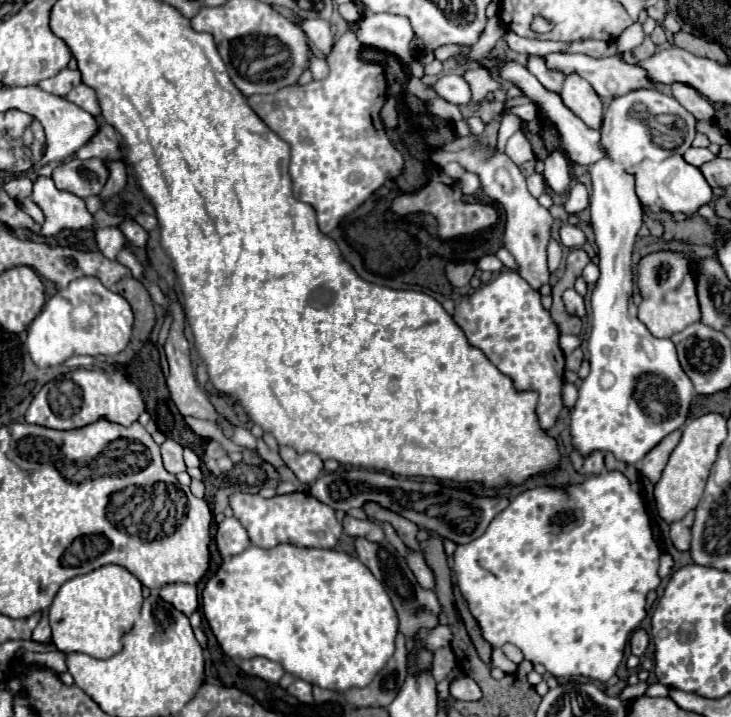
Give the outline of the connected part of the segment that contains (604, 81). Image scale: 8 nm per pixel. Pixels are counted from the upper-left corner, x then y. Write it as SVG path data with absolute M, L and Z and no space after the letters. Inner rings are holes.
M554 52L554 54L548 54L546 56L546 64L552 68L552 70L560 70L564 74L580 74L582 78L586 78L592 88L596 90L596 94L600 98L614 98L614 96L622 96L624 92L632 92L636 88L654 88L656 82L650 80L648 72L644 72L644 68L640 68L638 64L628 64L624 62L620 56L608 56L608 58L590 58L590 56L584 56L584 54L562 54L562 52Z

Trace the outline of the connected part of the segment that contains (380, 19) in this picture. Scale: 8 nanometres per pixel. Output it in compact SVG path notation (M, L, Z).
M368 12L366 18L356 22L356 36L362 44L374 46L380 50L386 50L394 56L398 56L412 72L412 76L422 78L424 68L420 62L406 60L410 58L410 42L414 38L412 24L406 16L394 16L394 14L372 14Z

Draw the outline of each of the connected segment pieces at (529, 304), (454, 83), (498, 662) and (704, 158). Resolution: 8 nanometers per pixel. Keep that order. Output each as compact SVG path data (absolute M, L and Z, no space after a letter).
M502 270L492 282L462 298L456 306L454 322L466 334L470 346L484 352L484 356L512 380L518 392L538 392L536 416L542 430L550 430L562 410L564 384L564 354L558 346L558 326L550 312L542 306L540 294L528 286L514 270Z
M458 74L442 76L432 88L440 98L444 98L444 100L448 100L452 104L468 104L470 98L472 98L468 82Z
M494 648L494 652L492 652L492 664L494 664L496 668L500 668L504 674L508 674L510 660L504 656L504 652L502 652L500 648Z
M688 148L684 152L684 160L692 166L702 166L704 162L710 162L714 158L714 154L708 148Z

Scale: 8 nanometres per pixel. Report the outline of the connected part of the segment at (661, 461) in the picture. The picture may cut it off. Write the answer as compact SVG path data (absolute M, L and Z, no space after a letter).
M680 430L668 434L656 448L652 448L652 450L642 458L640 472L642 472L652 484L656 484L656 482L660 480L662 470L664 470L664 466L666 466L666 462L668 462L670 452L672 452L672 450L676 448L676 444L680 442L680 434L682 434Z

